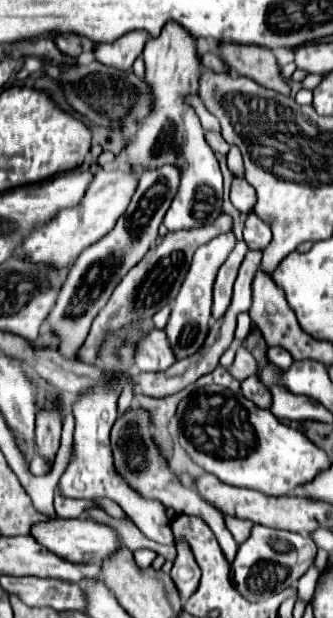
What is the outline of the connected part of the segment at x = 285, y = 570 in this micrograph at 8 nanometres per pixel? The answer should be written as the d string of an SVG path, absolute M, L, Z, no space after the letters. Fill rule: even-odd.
M255 524L251 536L239 546L237 556L231 564L233 586L249 602L267 600L279 590L285 590L287 586L295 586L297 580L305 574L307 566L311 566L311 562L315 560L315 554L317 554L317 546L311 540L311 536L301 536L297 532L275 530Z

